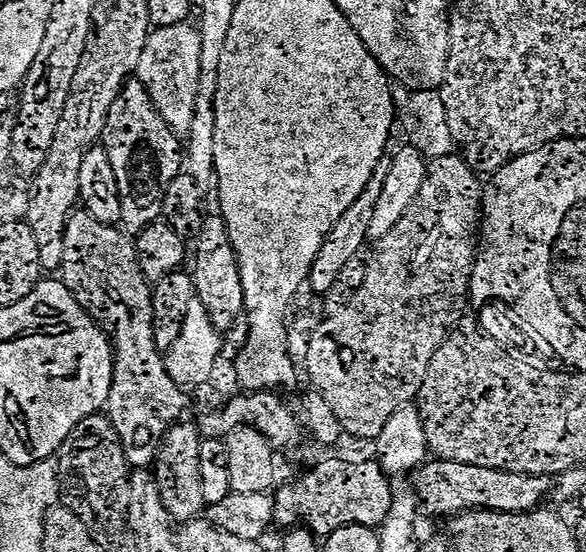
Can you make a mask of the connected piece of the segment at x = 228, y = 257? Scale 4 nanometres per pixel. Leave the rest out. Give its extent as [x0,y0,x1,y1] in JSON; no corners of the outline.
[192,211,246,335]

